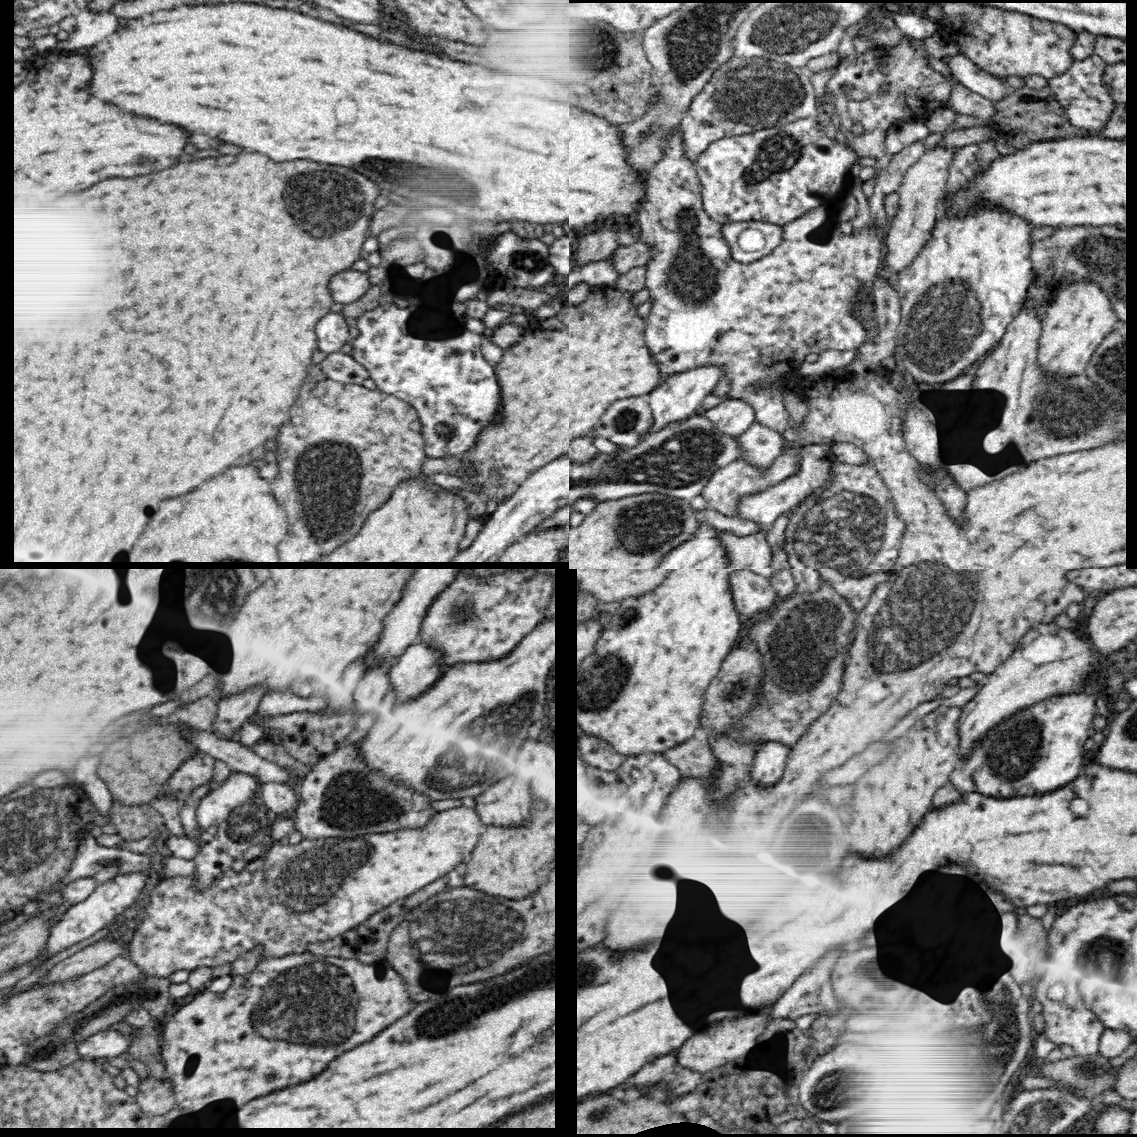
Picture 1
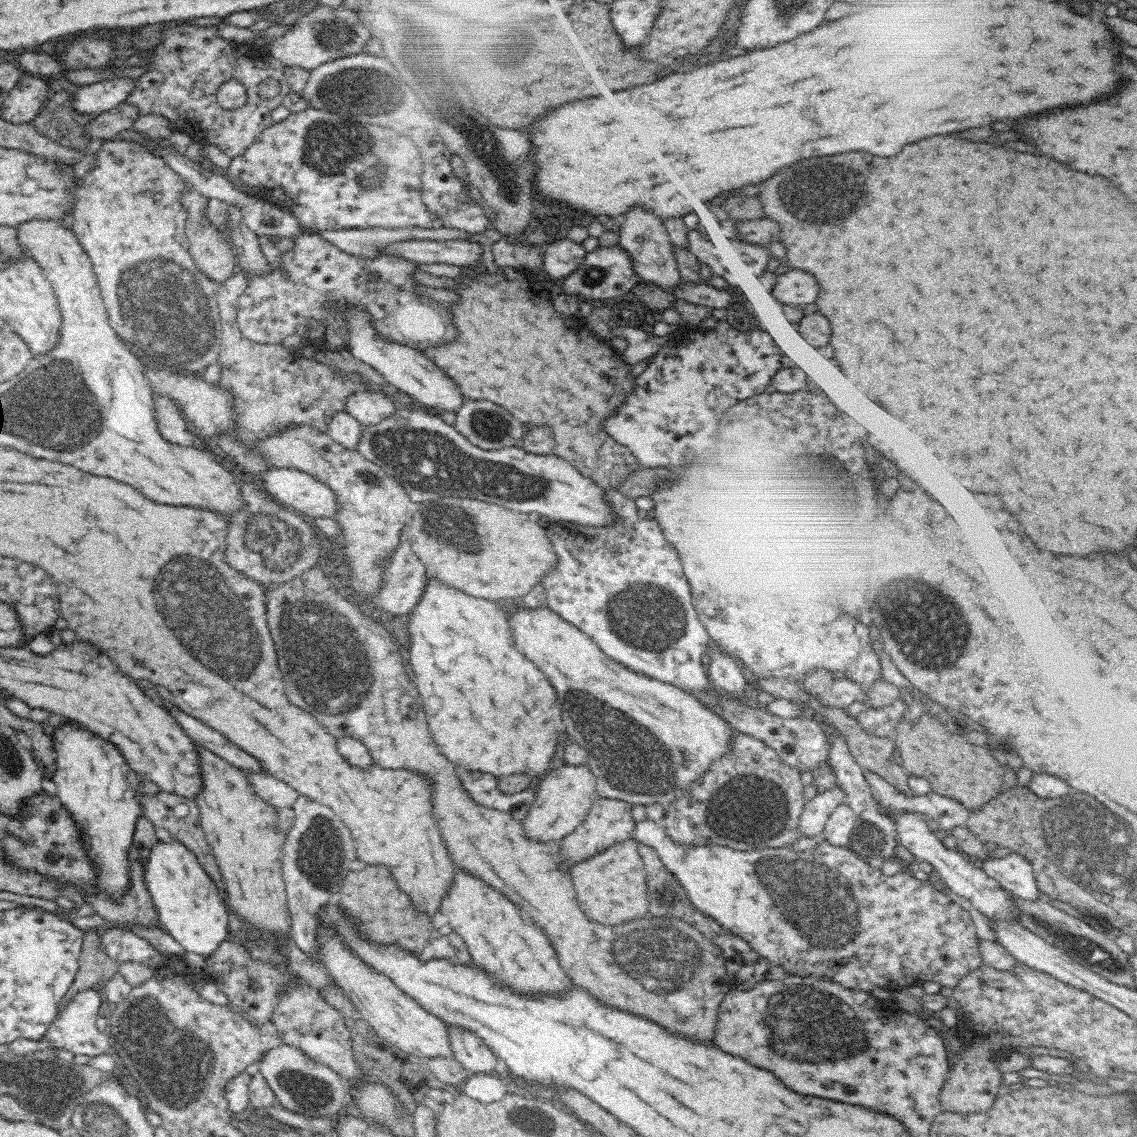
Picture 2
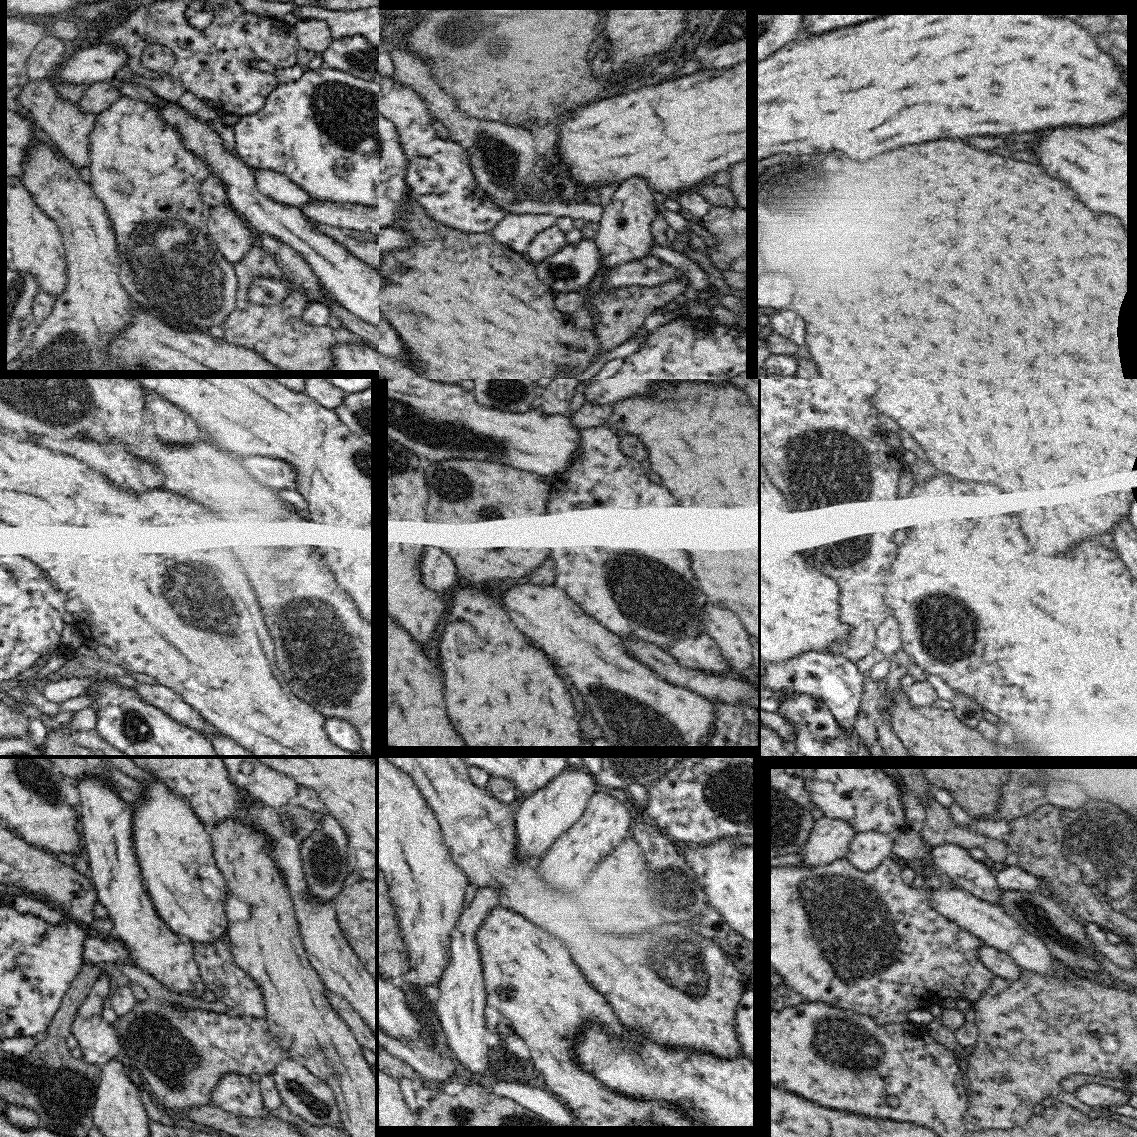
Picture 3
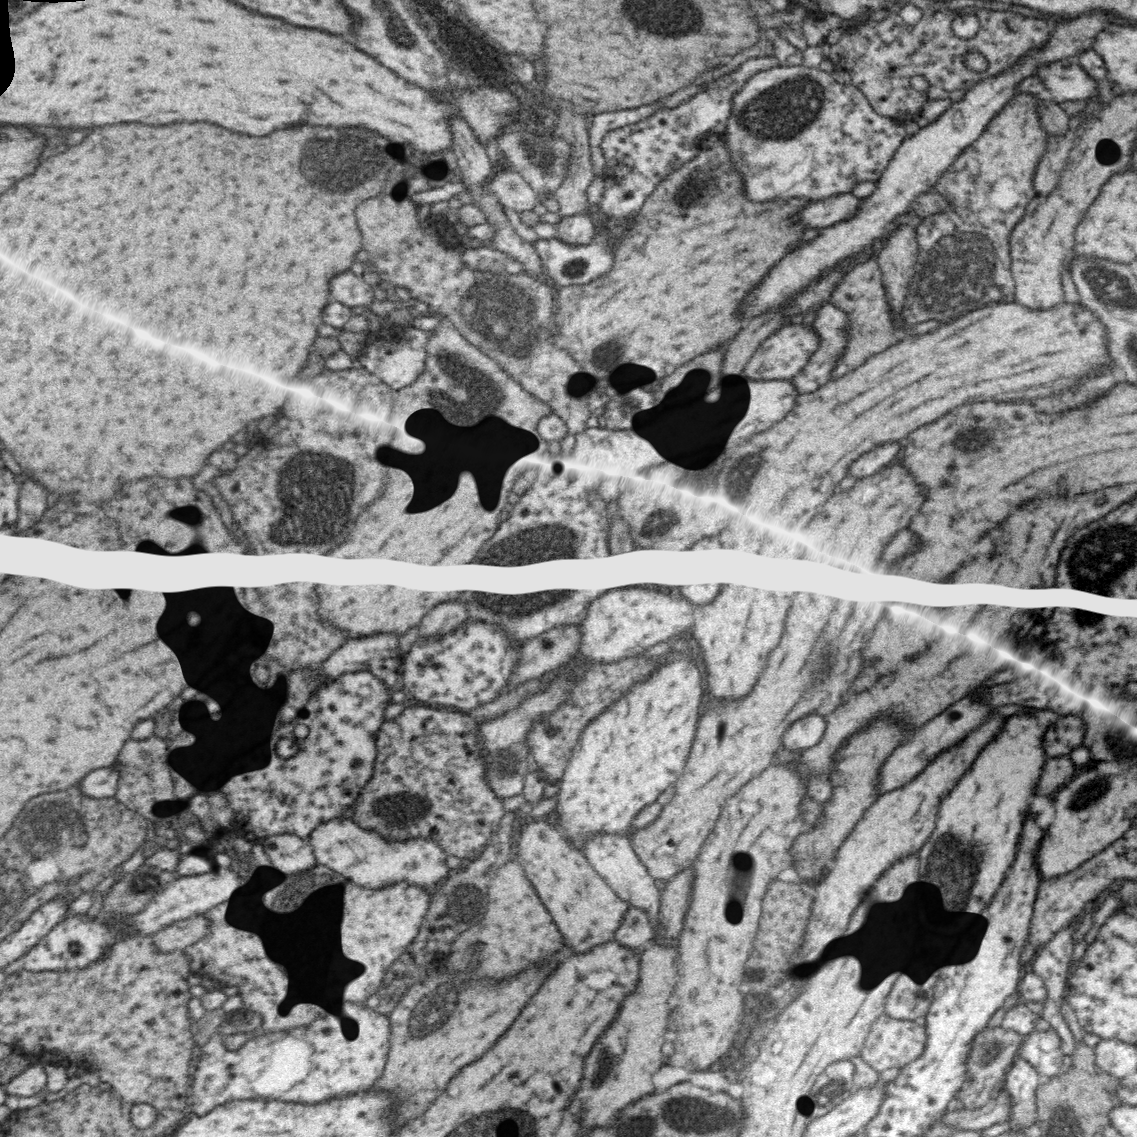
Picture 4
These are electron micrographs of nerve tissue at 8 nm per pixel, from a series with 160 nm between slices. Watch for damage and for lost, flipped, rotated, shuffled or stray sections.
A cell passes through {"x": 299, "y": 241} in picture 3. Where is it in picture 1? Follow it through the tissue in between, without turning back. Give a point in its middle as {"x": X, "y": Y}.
{"x": 679, "y": 397}

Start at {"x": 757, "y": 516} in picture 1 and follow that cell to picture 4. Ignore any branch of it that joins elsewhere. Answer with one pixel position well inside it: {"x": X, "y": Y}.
{"x": 878, "y": 459}

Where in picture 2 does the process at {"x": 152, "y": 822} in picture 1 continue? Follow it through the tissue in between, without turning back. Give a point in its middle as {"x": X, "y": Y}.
{"x": 1080, "y": 854}

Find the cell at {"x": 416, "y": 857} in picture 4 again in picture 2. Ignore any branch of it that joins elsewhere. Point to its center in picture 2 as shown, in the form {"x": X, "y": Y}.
{"x": 815, "y": 813}

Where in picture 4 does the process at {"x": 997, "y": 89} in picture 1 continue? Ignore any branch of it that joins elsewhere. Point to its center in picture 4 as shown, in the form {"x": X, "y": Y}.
{"x": 1064, "y": 81}

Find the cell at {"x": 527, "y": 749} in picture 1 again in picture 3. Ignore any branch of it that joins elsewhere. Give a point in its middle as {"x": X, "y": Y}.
{"x": 551, "y": 810}

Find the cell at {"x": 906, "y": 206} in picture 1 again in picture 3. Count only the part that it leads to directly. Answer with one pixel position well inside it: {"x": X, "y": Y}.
{"x": 226, "y": 230}

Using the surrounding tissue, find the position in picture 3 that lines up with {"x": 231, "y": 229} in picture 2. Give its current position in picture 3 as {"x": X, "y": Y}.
{"x": 244, "y": 200}

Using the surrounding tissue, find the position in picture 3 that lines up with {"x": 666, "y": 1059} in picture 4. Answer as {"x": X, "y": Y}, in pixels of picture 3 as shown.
{"x": 473, "y": 1055}

